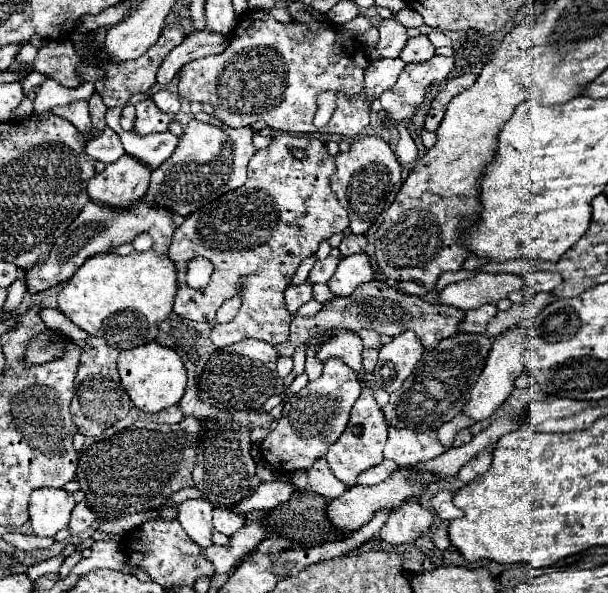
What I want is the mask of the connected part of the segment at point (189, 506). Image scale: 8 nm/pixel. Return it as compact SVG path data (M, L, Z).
M186 499L178 507L178 521L190 537L204 549L212 545L212 509L206 499Z

